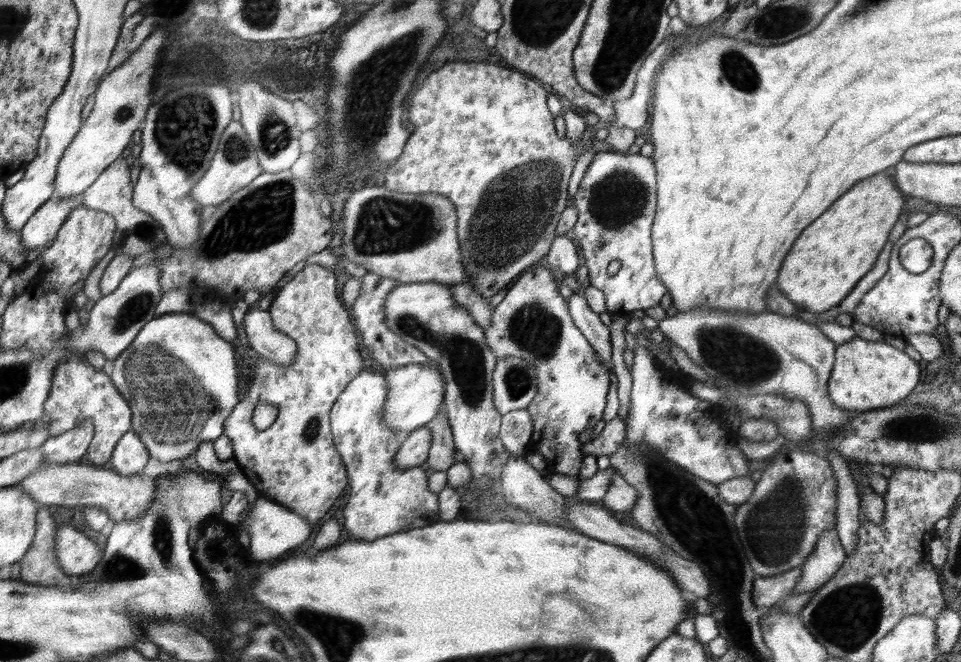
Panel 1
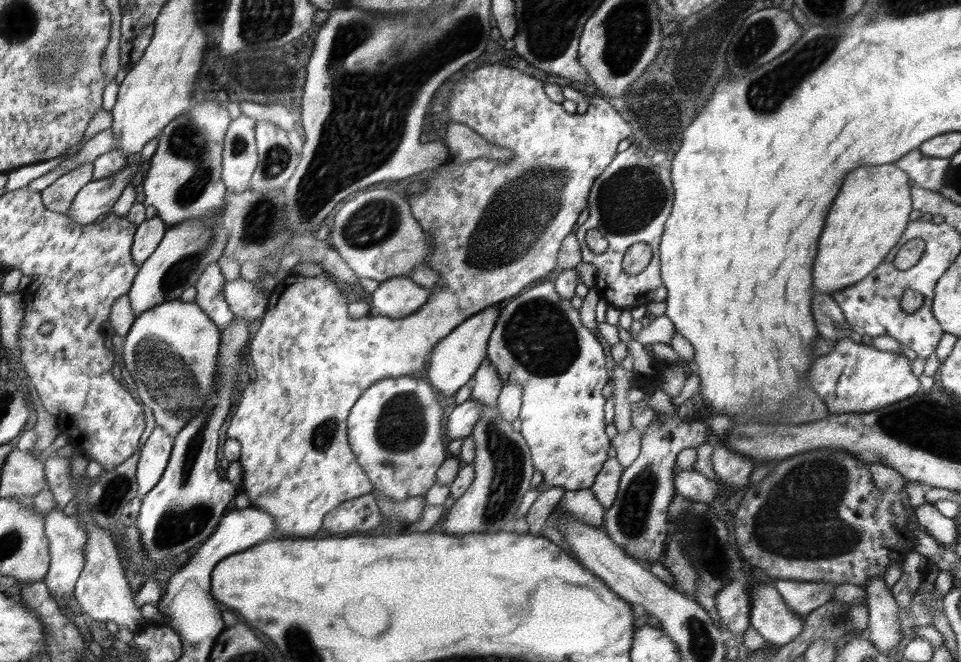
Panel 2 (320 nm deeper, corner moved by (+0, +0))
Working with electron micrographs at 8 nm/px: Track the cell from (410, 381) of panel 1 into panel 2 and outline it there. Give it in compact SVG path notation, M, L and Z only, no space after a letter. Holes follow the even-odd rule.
M498 304L486 307L484 310L469 316L436 344L432 350L432 358L428 362L427 371L427 382L433 386L436 394L440 392L447 397L455 396L461 386L473 379L474 372L487 358L486 346L491 332L494 330L494 325L499 319L499 314L500 307Z

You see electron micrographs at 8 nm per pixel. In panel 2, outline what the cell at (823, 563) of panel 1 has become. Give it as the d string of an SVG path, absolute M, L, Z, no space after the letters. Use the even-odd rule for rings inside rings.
M777 579L772 584L782 595L788 608L798 617L808 617L808 614L832 600L834 589L838 584L833 582L802 582L800 580Z

